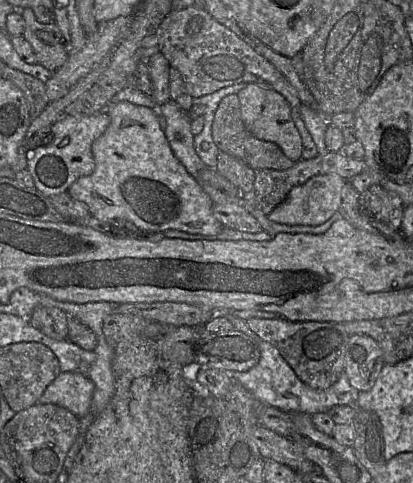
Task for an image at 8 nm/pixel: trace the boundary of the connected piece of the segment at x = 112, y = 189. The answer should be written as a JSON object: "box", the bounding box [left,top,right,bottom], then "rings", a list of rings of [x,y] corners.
{"box":[67,101,223,235],"rings":[[[122,101],[107,106],[104,111],[110,117],[110,124],[92,144],[95,170],[90,175],[79,177],[67,193],[84,202],[90,214],[100,221],[126,219],[140,230],[177,230],[200,235],[220,233],[223,226],[213,214],[213,201],[174,155],[160,125],[157,109]]]}

